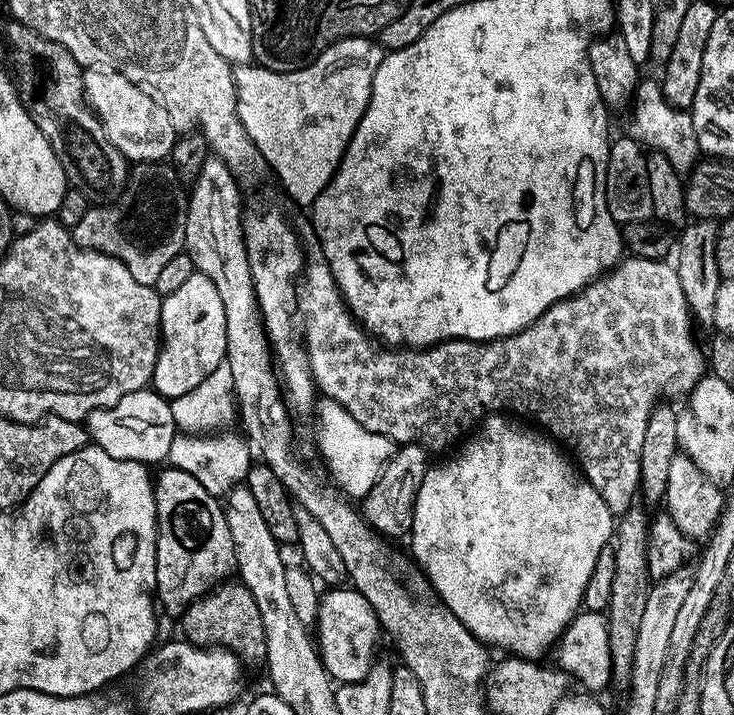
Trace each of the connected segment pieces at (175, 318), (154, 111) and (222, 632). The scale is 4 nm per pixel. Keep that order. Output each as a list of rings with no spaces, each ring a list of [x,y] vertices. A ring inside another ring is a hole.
[[[205,272],[190,274],[190,278],[174,294],[163,297],[160,302],[160,353],[154,366],[151,387],[169,401],[178,399],[182,394],[189,394],[220,364],[226,360],[226,306],[218,294],[218,286]]]
[[[112,66],[104,67],[108,68],[92,68],[84,72],[84,98],[100,117],[100,125],[112,145],[128,162],[167,161],[176,145],[178,133],[164,105],[151,91],[125,76],[123,71]]]
[[[221,582],[189,604],[179,617],[178,624],[183,639],[190,644],[199,644],[210,648],[225,648],[235,652],[245,665],[266,661],[266,630],[262,630],[262,614],[254,603],[254,594],[245,584],[239,582]]]

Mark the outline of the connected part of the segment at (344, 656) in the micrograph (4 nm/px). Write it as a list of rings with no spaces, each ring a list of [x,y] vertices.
[[[336,586],[319,597],[320,609],[314,625],[318,638],[318,653],[325,671],[340,684],[358,682],[366,678],[376,656],[376,643],[382,637],[380,620],[376,611],[366,602],[364,595],[351,586]]]

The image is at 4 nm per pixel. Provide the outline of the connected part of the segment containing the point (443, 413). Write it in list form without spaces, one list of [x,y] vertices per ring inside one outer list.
[[[629,255],[627,258],[621,259],[616,267],[609,268],[603,276],[599,276],[597,280],[587,284],[581,292],[565,300],[559,300],[554,306],[550,306],[550,310],[546,310],[534,323],[526,326],[526,330],[513,336],[483,342],[478,340],[443,340],[441,344],[433,344],[430,348],[419,350],[397,350],[392,346],[381,346],[379,343],[376,345],[371,340],[373,337],[356,319],[352,309],[348,307],[348,301],[340,293],[340,287],[336,285],[335,274],[332,272],[330,264],[328,262],[321,263],[309,263],[306,275],[303,277],[303,280],[305,279],[304,292],[308,295],[308,313],[305,316],[303,313],[302,316],[302,339],[305,348],[308,349],[312,376],[316,379],[317,389],[327,399],[346,406],[346,410],[350,410],[350,414],[354,414],[354,418],[358,418],[358,422],[362,422],[362,426],[366,430],[390,438],[393,445],[423,444],[428,450],[444,448],[447,444],[454,443],[456,439],[459,441],[473,425],[483,420],[486,414],[500,414],[505,410],[511,410],[513,413],[521,412],[521,414],[516,413],[521,417],[533,416],[534,419],[541,420],[545,424],[543,427],[565,449],[571,452],[572,448],[571,455],[574,457],[575,463],[582,469],[585,478],[594,486],[594,490],[598,490],[598,494],[602,494],[602,502],[606,502],[606,506],[613,514],[619,514],[633,507],[632,495],[636,496],[640,487],[639,460],[642,458],[642,442],[645,441],[646,426],[650,420],[651,412],[655,410],[657,404],[661,403],[662,398],[672,398],[668,396],[676,396],[679,392],[681,394],[691,392],[695,384],[706,375],[705,349],[701,345],[700,348],[696,345],[696,336],[692,333],[694,317],[691,310],[688,309],[686,294],[682,294],[682,282],[678,280],[675,267],[667,259],[647,260]]]

